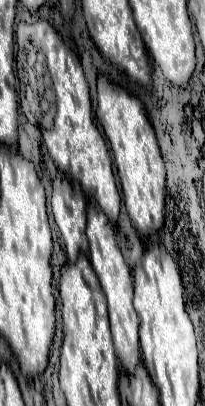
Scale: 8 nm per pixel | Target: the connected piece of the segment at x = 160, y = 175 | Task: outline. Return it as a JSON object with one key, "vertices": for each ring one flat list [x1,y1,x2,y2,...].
{"vertices":[[98,75,98,111,96,117,104,129,104,135,112,147,114,161,118,167,118,177,124,191,124,203,128,215,140,235,148,237,162,227,164,221,164,191,166,191,166,171,156,141,156,133,148,121,142,101,128,93,126,89,112,85,106,75]]}

